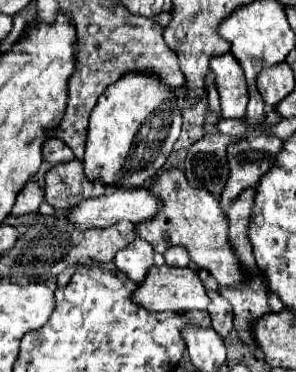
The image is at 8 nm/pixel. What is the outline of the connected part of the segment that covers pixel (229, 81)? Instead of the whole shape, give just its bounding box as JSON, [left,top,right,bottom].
[211,54,249,118]

